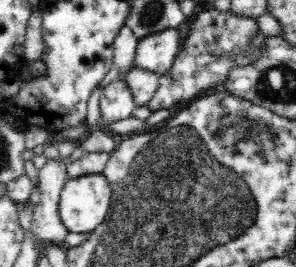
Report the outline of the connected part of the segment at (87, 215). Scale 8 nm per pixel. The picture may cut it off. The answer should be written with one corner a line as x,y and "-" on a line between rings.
104,173
68,179
62,188
58,210
70,232
92,232
108,216
112,183

